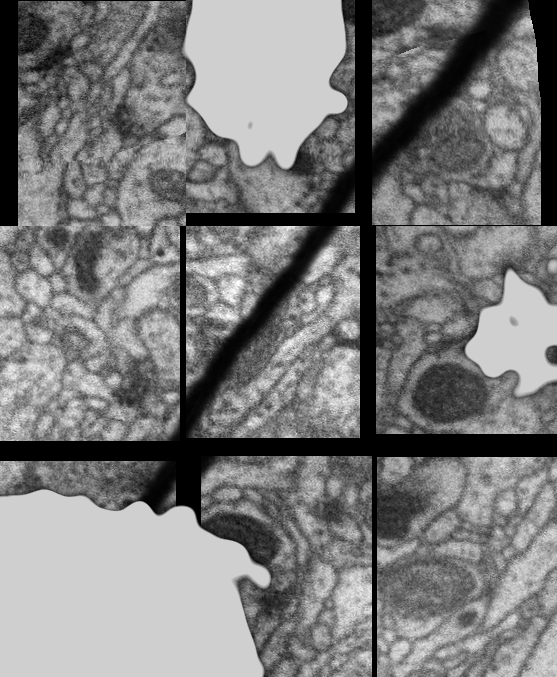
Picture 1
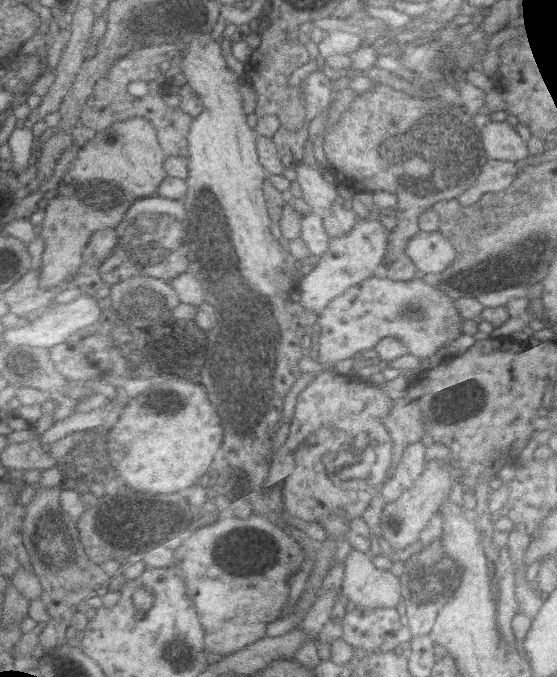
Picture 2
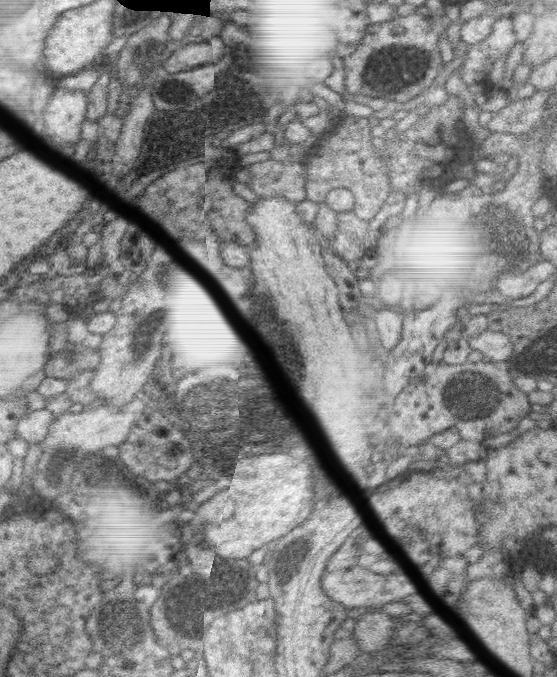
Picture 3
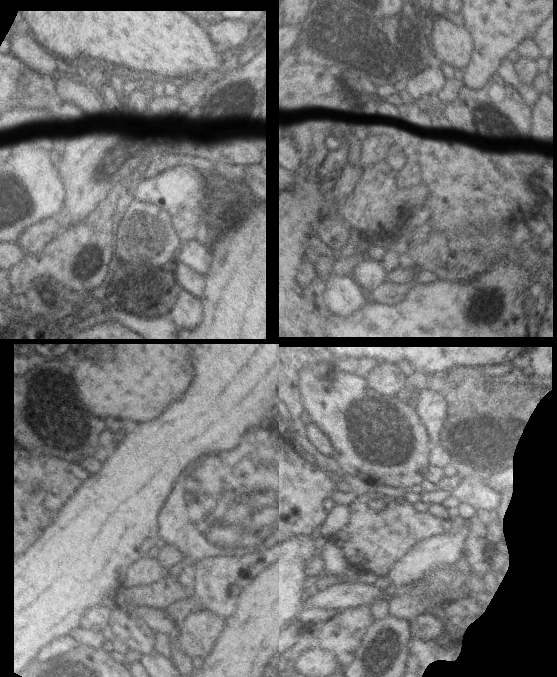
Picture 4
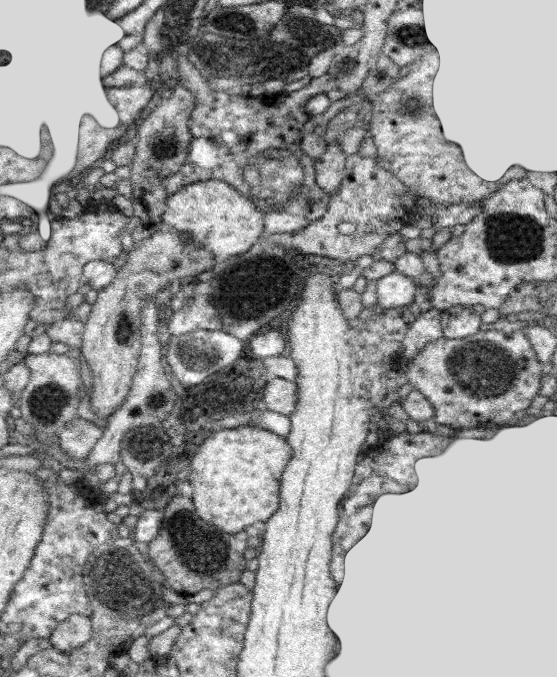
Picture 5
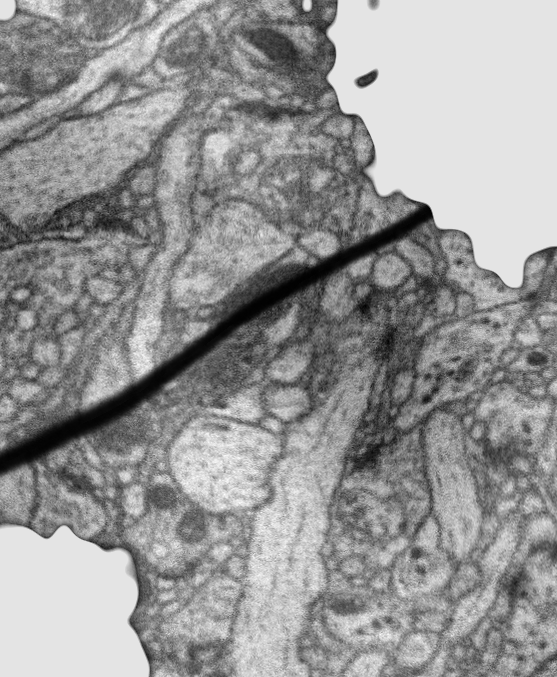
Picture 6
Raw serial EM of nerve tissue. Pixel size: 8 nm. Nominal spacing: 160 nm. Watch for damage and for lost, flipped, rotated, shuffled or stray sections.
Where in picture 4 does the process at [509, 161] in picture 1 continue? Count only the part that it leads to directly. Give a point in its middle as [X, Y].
[484, 316]

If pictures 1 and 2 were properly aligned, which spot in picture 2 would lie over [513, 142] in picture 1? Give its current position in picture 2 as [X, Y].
[508, 152]

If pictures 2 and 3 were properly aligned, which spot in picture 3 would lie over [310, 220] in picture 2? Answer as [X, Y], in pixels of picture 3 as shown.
[378, 313]

